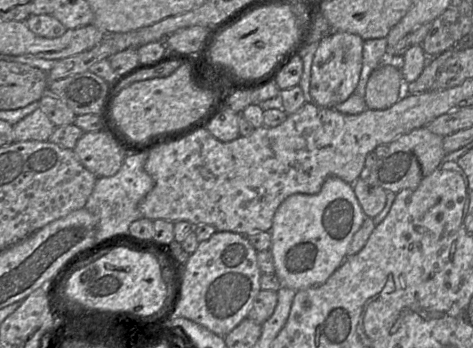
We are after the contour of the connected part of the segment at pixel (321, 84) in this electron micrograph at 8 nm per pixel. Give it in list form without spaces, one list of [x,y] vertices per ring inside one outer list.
[[[332,31],[320,40],[311,67],[309,90],[312,104],[333,108],[349,98],[360,78],[363,43],[364,40],[358,35],[343,31]]]

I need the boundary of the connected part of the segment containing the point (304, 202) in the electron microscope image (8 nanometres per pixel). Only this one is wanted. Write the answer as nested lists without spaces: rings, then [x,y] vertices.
[[[336,176],[328,177],[317,194],[296,193],[284,199],[269,231],[270,252],[281,286],[298,291],[324,284],[347,258],[353,236],[366,217],[352,184]]]

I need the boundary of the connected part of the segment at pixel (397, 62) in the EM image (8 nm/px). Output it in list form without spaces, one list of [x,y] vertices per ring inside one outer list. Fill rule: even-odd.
[[[402,56],[390,57],[372,71],[364,96],[367,109],[387,109],[403,96],[405,83],[401,65]]]

